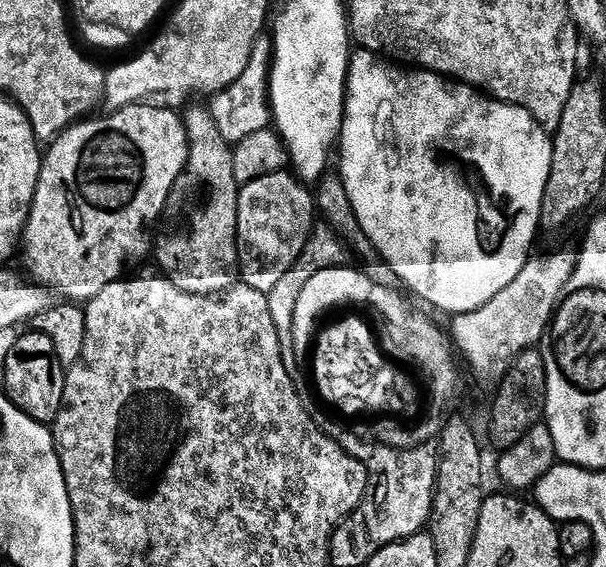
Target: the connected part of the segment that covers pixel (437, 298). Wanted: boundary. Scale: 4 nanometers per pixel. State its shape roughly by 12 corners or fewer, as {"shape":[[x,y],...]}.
{"shape":[[359,49],[363,236],[447,317],[524,274],[552,136]]}

